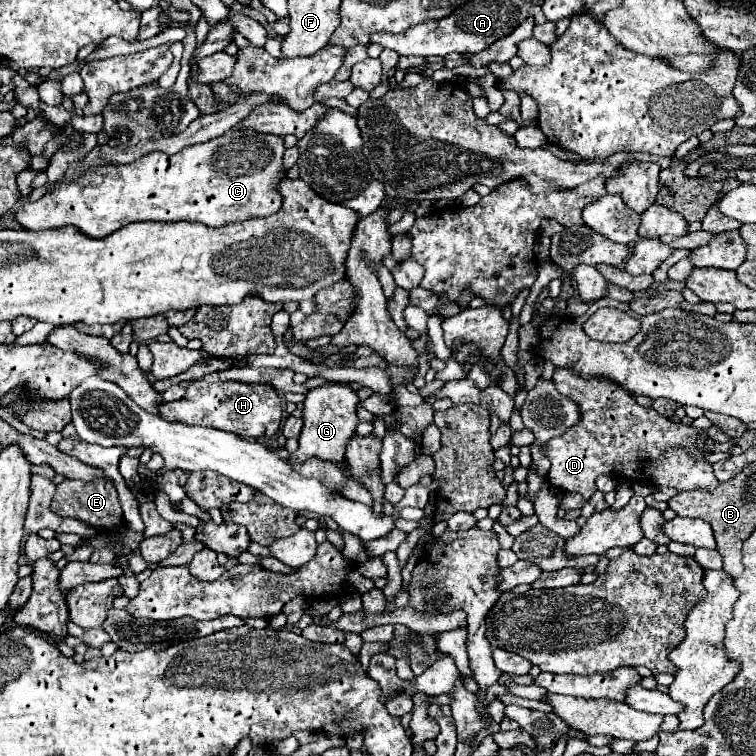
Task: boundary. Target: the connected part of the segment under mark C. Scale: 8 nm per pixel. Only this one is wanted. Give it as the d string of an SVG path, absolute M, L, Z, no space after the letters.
M230 130L210 142L180 150L174 156L152 152L126 166L88 170L78 182L70 182L36 202L24 202L14 216L26 230L74 224L92 238L108 236L130 222L144 220L192 220L206 226L226 226L252 218L268 218L282 208L278 186L288 174L282 164L284 150L282 136Z

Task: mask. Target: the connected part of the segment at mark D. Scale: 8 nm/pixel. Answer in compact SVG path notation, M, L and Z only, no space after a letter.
M556 368L552 376L556 388L560 394L572 398L582 412L582 420L566 430L562 436L552 438L546 442L546 456L552 462L552 468L548 470L548 480L552 486L564 490L564 492L580 492L584 500L588 500L596 492L596 478L602 474L614 474L614 476L624 476L632 480L646 480L656 486L672 486L676 490L710 490L718 486L718 480L714 478L712 464L704 460L694 460L690 456L692 450L700 450L694 446L696 440L704 438L706 434L702 430L696 430L694 426L686 424L674 424L672 420L660 416L652 408L640 406L632 394L628 394L620 384L616 384L610 378L582 378L572 368Z

